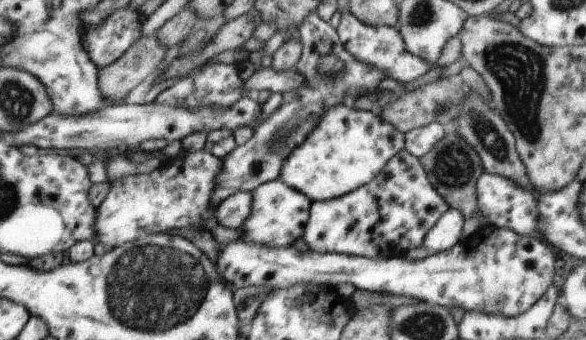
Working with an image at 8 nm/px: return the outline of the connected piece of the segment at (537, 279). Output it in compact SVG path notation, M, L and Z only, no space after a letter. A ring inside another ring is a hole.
M493 224L481 226L471 237L457 242L450 250L430 254L423 260L395 257L349 256L347 254L315 253L314 251L298 251L294 246L269 249L257 243L245 243L240 239L222 246L217 255L216 268L227 283L239 287L293 287L313 283L335 287L338 283L351 283L356 288L367 291L406 295L411 299L421 299L425 303L435 303L450 309L459 307L463 311L475 313L489 313L489 315L503 315L503 317L517 317L537 303L555 279L556 262L560 254L547 242L536 235L522 236L510 229L495 227Z

